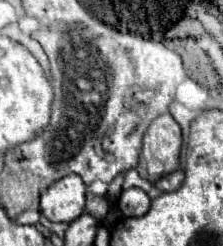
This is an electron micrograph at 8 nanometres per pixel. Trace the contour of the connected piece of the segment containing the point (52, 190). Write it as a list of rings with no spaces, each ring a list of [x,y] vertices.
[[[71,173],[41,193],[41,211],[49,221],[71,223],[85,209],[87,185],[77,173]]]

